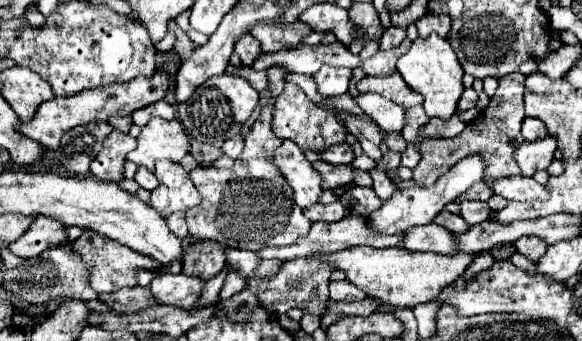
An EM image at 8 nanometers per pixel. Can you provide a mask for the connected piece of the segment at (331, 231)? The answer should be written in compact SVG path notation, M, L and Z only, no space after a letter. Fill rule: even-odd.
M344 216L340 222L312 222L310 226L310 232L304 236L304 238L298 238L298 242L294 242L294 246L282 246L282 248L262 248L258 250L256 254L258 256L264 256L264 258L280 258L280 260L292 260L292 258L310 258L314 256L314 252L338 252L338 248L350 248L350 246L374 246L374 248L390 248L390 246L400 246L402 242L402 234L398 236L378 236L378 234L372 234L368 228L366 228L366 220L362 216ZM282 250L286 250L286 254L282 254Z

